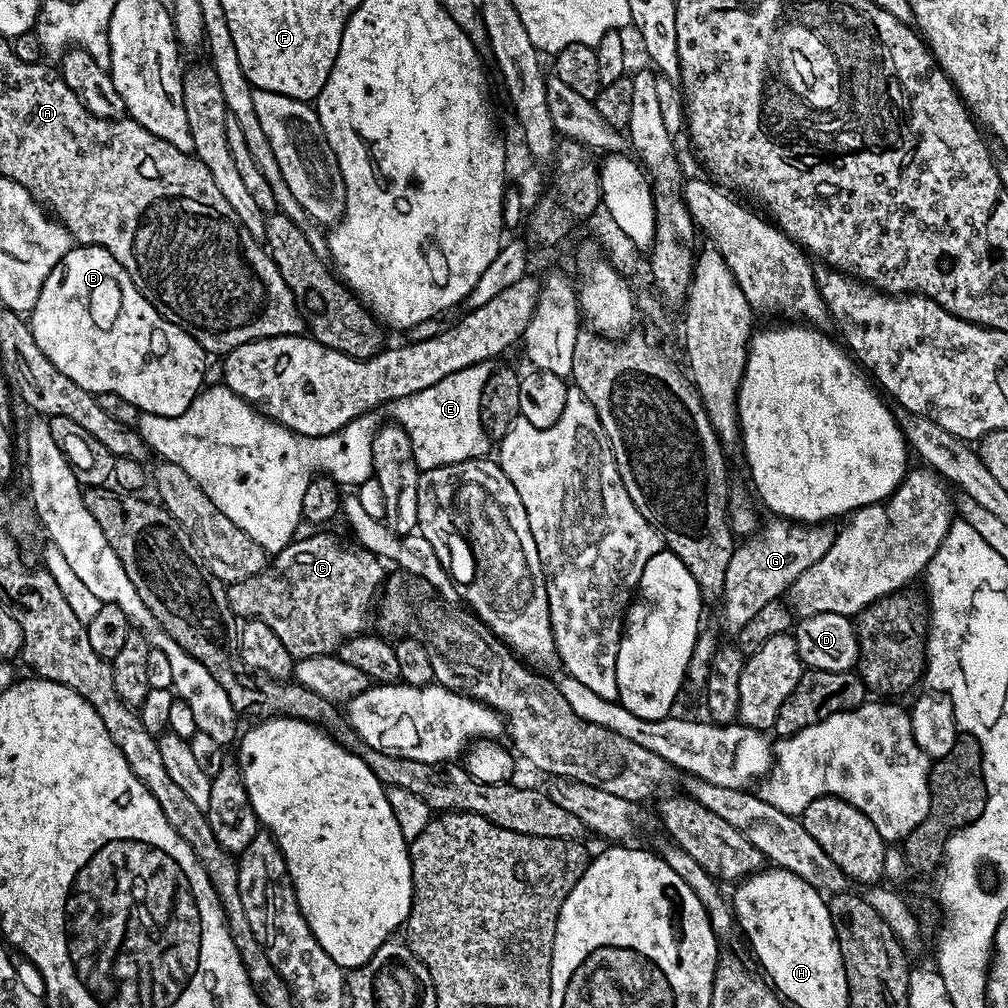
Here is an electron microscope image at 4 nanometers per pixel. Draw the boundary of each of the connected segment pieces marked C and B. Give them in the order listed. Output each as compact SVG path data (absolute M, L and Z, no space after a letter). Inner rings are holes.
M320 530L317 536L304 536L293 539L292 543L286 545L280 552L275 553L271 557L270 563L262 569L258 574L254 574L250 578L246 578L237 584L227 585L228 601L232 607L233 612L240 618L251 618L253 620L261 620L266 622L266 626L270 626L270 630L274 630L274 634L278 634L278 638L282 638L282 646L286 646L286 650L290 650L293 658L302 656L330 656L339 649L340 643L343 640L349 640L351 636L359 636L365 631L364 628L368 624L368 611L372 608L372 599L377 599L378 593L381 591L382 585L386 580L385 561L368 551L366 548L353 546L347 548L344 544L339 544L332 536L327 536L327 531Z
M73 246L50 270L50 278L38 294L38 302L30 313L30 323L34 342L78 386L93 394L105 392L118 394L139 408L140 412L149 412L159 416L177 416L182 414L194 402L196 395L205 387L204 347L189 332L174 326L174 322L164 320L158 310L134 286L130 274L104 248L91 246Z

